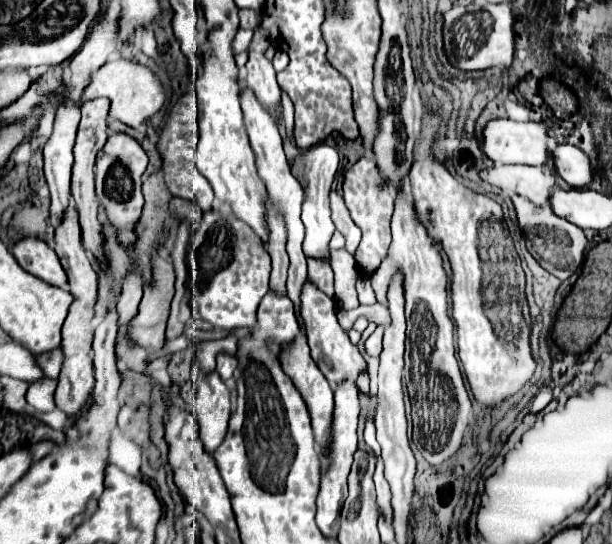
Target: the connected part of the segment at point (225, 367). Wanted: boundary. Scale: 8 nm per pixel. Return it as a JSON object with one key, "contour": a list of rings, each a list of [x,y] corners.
{"contour":[[[217,353],[217,373],[221,379],[229,379],[237,367],[237,359],[227,353]]]}

